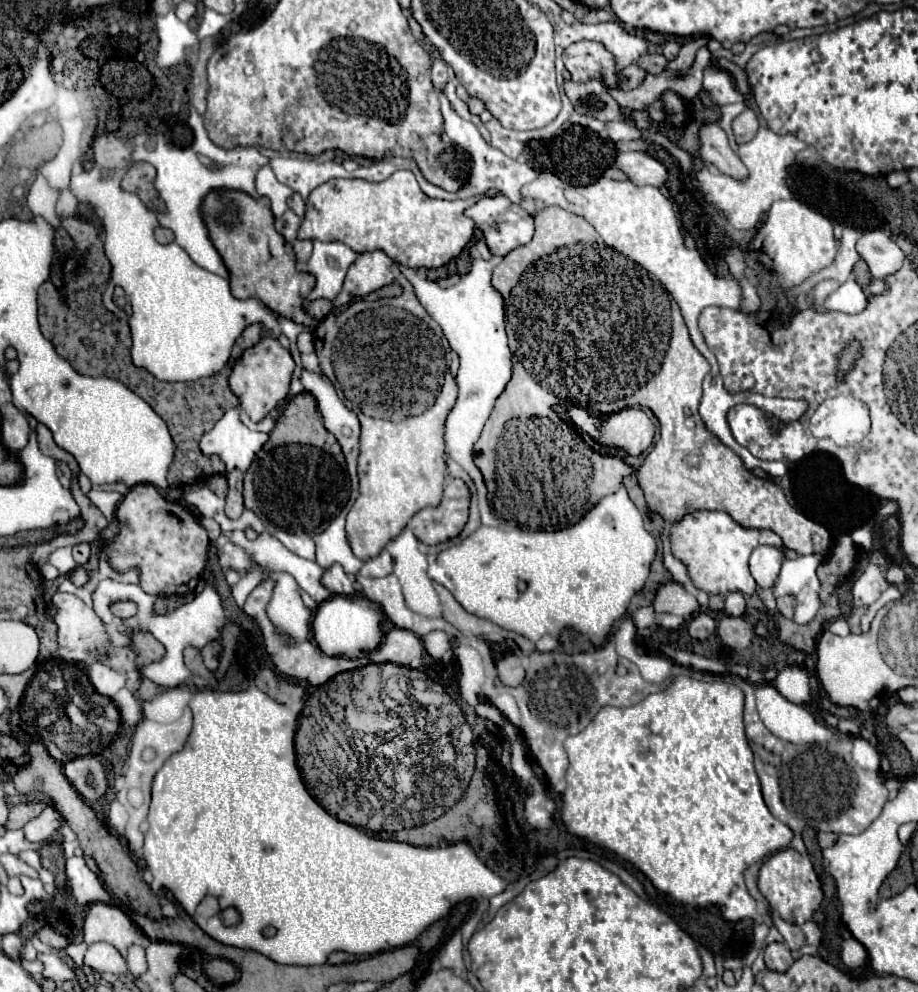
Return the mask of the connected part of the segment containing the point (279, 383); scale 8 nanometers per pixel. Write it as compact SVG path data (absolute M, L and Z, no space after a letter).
M274 337L260 339L254 347L246 349L242 359L234 365L232 375L230 375L230 389L240 399L242 409L250 415L254 423L270 415L270 411L288 395L294 367L296 365L294 365L290 351L284 349Z

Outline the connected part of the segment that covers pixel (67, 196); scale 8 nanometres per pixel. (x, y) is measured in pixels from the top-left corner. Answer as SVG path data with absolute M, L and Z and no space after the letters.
M64 189L64 191L60 193L58 203L56 203L56 213L58 213L60 217L72 217L72 215L76 213L76 207L78 207L76 197L70 193L70 189Z

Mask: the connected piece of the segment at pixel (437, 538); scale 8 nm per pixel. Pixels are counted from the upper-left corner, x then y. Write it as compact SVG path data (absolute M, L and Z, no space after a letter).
M448 479L444 487L444 499L438 507L426 507L420 509L408 523L412 533L426 545L438 545L442 541L454 539L466 525L468 521L468 509L470 509L470 489L462 479Z

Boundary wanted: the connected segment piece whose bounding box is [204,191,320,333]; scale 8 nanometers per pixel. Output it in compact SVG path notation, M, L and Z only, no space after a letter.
M212 191L204 199L204 223L212 243L230 271L230 289L238 299L260 299L274 313L294 319L314 333L318 319L306 313L304 301L312 289L312 275L296 269L296 257L290 243L274 229L274 217L268 201L254 199L240 191Z

